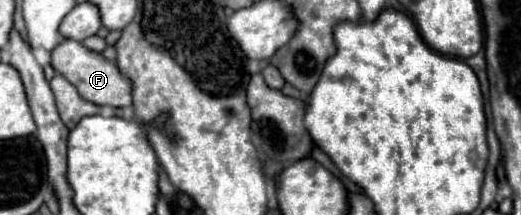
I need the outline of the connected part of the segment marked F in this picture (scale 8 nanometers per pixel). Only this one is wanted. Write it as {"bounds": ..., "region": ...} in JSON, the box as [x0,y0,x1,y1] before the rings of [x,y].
{"bounds":[52,40,132,108],"region":[[[64,40],[62,44],[58,44],[52,52],[52,66],[70,84],[74,84],[78,88],[80,96],[88,102],[94,102],[98,106],[108,104],[114,108],[122,108],[122,106],[132,104],[132,82],[130,82],[130,78],[126,78],[114,62],[106,60],[100,52],[88,50],[82,42]]]}

